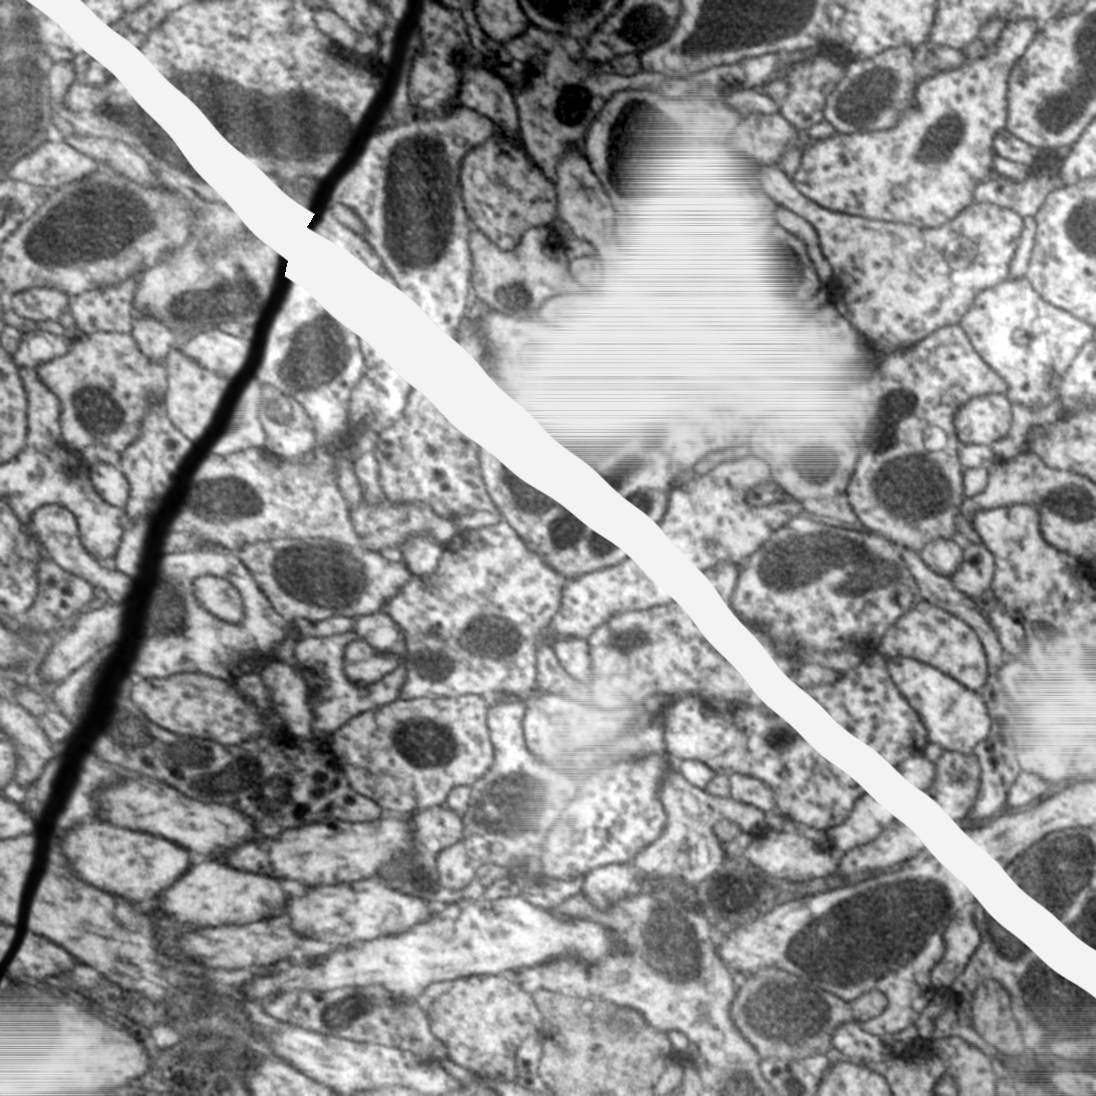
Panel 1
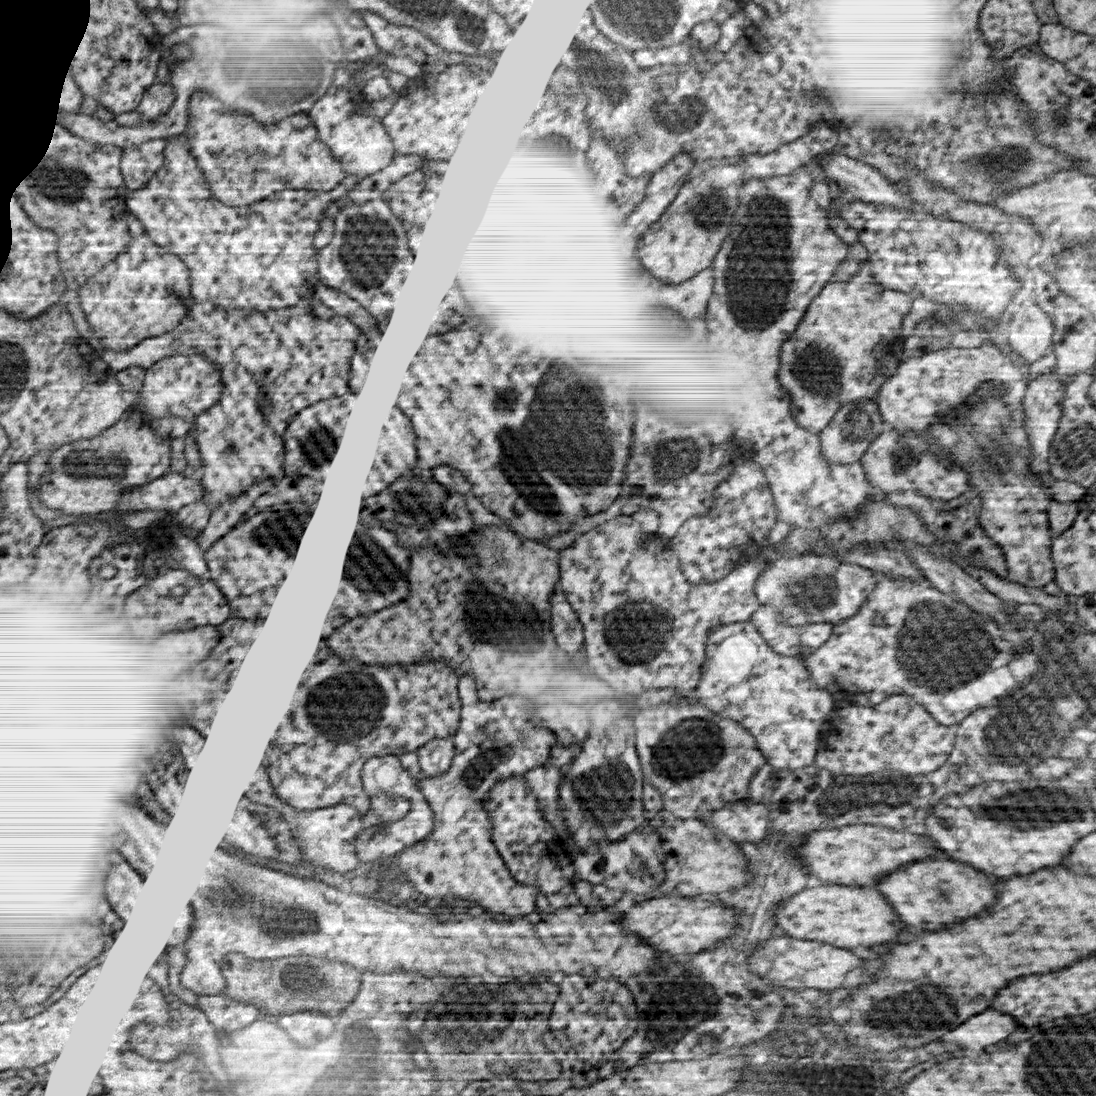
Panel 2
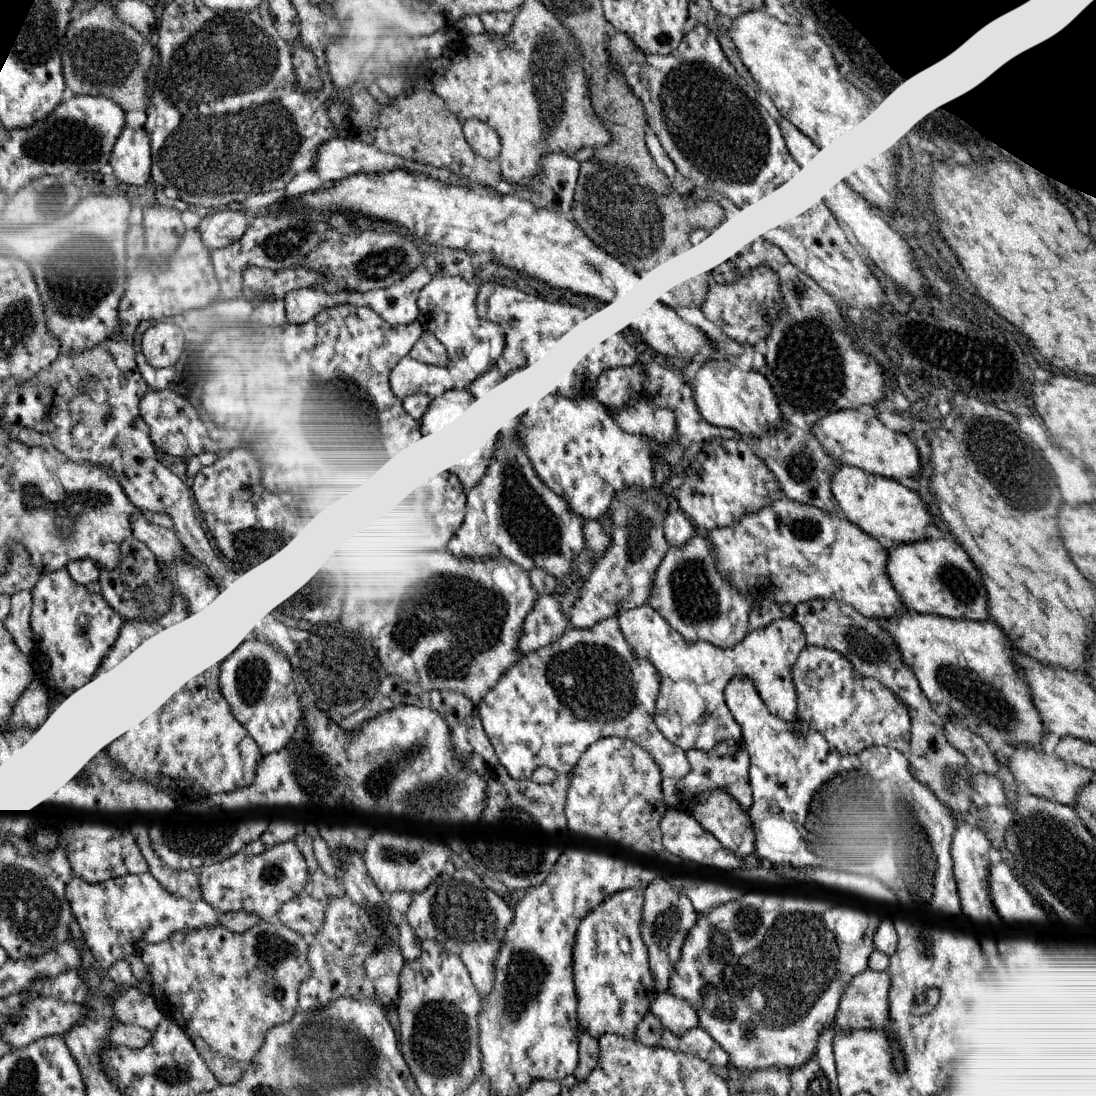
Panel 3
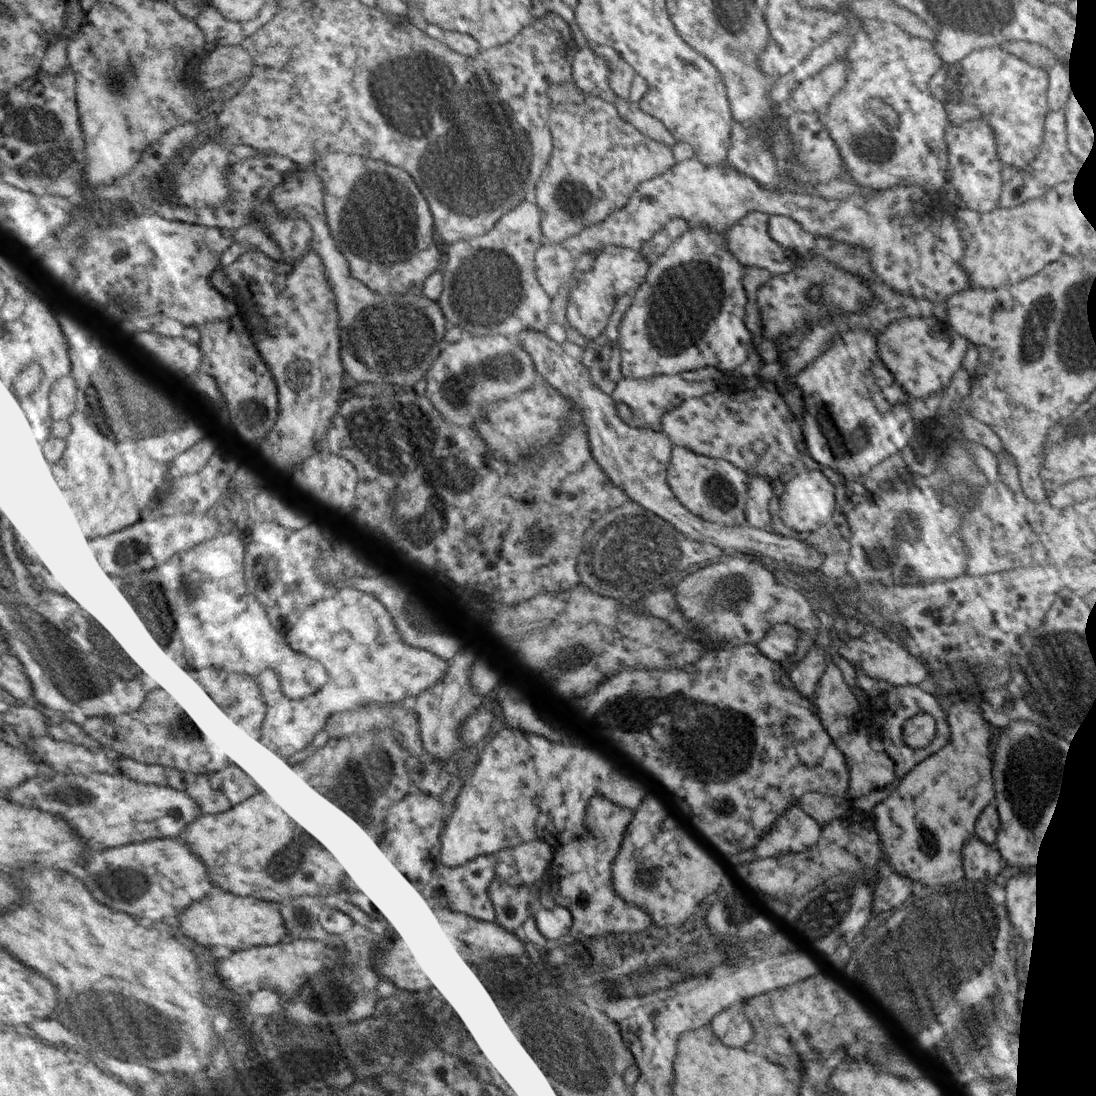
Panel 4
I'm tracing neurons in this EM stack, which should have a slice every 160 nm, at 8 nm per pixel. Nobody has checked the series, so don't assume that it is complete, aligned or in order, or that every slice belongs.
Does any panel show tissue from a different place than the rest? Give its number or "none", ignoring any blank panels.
none

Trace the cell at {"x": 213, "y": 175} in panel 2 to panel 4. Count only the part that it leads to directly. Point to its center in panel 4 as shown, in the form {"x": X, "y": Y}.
{"x": 749, "y": 240}

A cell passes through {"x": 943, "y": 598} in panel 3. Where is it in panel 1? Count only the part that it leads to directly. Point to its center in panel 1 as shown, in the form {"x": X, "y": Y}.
{"x": 134, "y": 866}

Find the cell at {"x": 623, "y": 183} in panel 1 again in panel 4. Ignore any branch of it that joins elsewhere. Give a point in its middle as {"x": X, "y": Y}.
{"x": 597, "y": 160}

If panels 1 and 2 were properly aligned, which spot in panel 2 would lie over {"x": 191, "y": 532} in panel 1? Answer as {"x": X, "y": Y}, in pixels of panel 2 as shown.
{"x": 923, "y": 571}

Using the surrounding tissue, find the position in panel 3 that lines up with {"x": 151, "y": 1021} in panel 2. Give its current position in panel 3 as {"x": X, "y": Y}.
{"x": 359, "y": 49}

